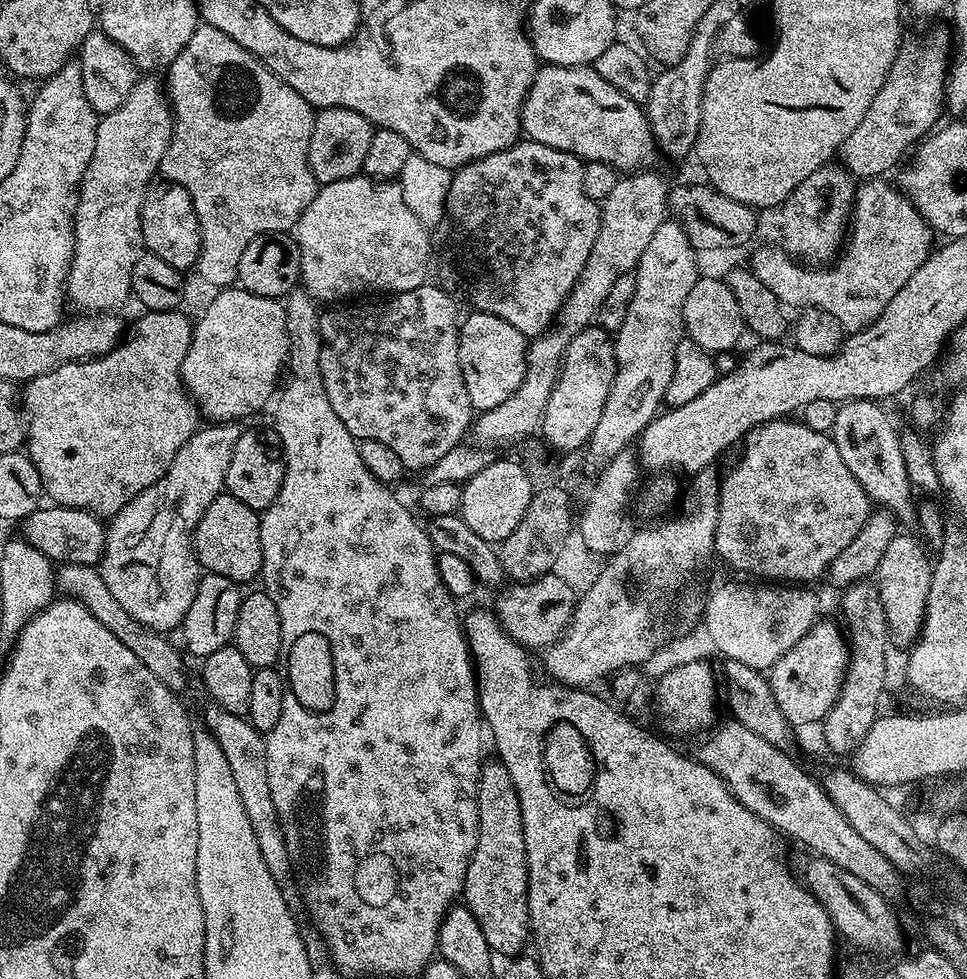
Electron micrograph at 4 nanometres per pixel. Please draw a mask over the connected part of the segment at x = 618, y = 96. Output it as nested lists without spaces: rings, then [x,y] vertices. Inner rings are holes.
[[[544,64],[543,66],[537,67],[536,77],[526,94],[524,105],[520,111],[520,126],[523,135],[527,139],[533,140],[534,142],[542,142],[546,146],[554,146],[554,150],[566,150],[570,154],[580,157],[585,162],[590,160],[594,162],[606,162],[620,174],[631,174],[643,169],[647,165],[644,163],[651,158],[652,151],[655,153],[658,148],[655,138],[652,137],[652,127],[648,121],[647,111],[637,101],[626,98],[626,94],[622,94],[622,90],[614,90],[614,86],[610,86],[610,82],[606,82],[606,78],[602,78],[602,74],[598,74],[595,67],[592,66],[571,68],[570,66],[558,66],[557,64]]]

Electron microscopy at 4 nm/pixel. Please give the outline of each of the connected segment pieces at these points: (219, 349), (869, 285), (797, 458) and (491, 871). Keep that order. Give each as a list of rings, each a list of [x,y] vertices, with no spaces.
[[[229,286],[217,291],[215,295],[216,297],[205,306],[200,321],[195,321],[190,350],[186,350],[180,376],[205,421],[244,422],[247,416],[254,415],[268,399],[273,399],[278,381],[285,371],[288,359],[286,314],[279,299],[259,296],[239,286]]]
[[[873,178],[861,183],[855,189],[855,200],[852,204],[850,217],[850,231],[846,236],[846,243],[842,251],[835,257],[831,266],[809,266],[804,262],[797,262],[783,247],[760,248],[752,256],[750,269],[767,289],[772,290],[780,302],[787,306],[803,310],[805,308],[821,308],[834,318],[838,318],[845,333],[859,332],[861,328],[870,326],[890,306],[890,298],[910,282],[914,270],[922,266],[934,251],[934,233],[922,217],[920,211],[913,206],[912,201],[905,196],[899,187],[887,184],[887,179]]]
[[[783,418],[780,420],[771,420],[765,424],[759,424],[755,430],[748,433],[742,441],[744,453],[740,456],[740,461],[732,469],[723,473],[721,482],[720,505],[718,506],[718,522],[715,542],[715,555],[721,556],[730,567],[736,572],[753,572],[753,577],[763,578],[768,582],[812,582],[827,573],[830,562],[854,542],[858,530],[868,521],[870,511],[870,501],[868,495],[862,490],[858,478],[850,474],[846,462],[842,462],[842,454],[838,454],[838,446],[832,440],[831,435],[818,430],[810,430],[803,422],[796,418]]]
[[[498,758],[480,765],[476,791],[478,802],[478,842],[466,870],[462,904],[478,918],[490,950],[503,958],[515,958],[530,940],[528,923],[528,863],[522,830],[522,806],[510,778],[510,770]]]

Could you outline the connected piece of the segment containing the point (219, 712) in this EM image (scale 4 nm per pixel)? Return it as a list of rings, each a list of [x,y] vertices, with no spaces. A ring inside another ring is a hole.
[[[208,706],[205,710],[202,724],[218,742],[218,746],[222,746],[222,754],[226,754],[226,762],[230,762],[230,774],[234,774],[234,786],[238,786],[242,806],[246,806],[246,816],[250,818],[250,826],[254,826],[254,836],[258,838],[262,860],[269,867],[270,874],[274,874],[274,882],[278,882],[282,898],[286,898],[286,906],[295,909],[301,903],[300,888],[292,873],[290,856],[286,854],[286,840],[282,838],[278,810],[274,810],[274,798],[270,795],[270,777],[266,774],[265,737],[247,718],[235,716],[215,706]]]

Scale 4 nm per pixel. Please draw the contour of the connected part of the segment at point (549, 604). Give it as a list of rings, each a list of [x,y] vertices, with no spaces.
[[[549,574],[536,580],[516,582],[496,600],[494,611],[504,632],[523,648],[545,650],[568,631],[578,596],[561,579]]]

